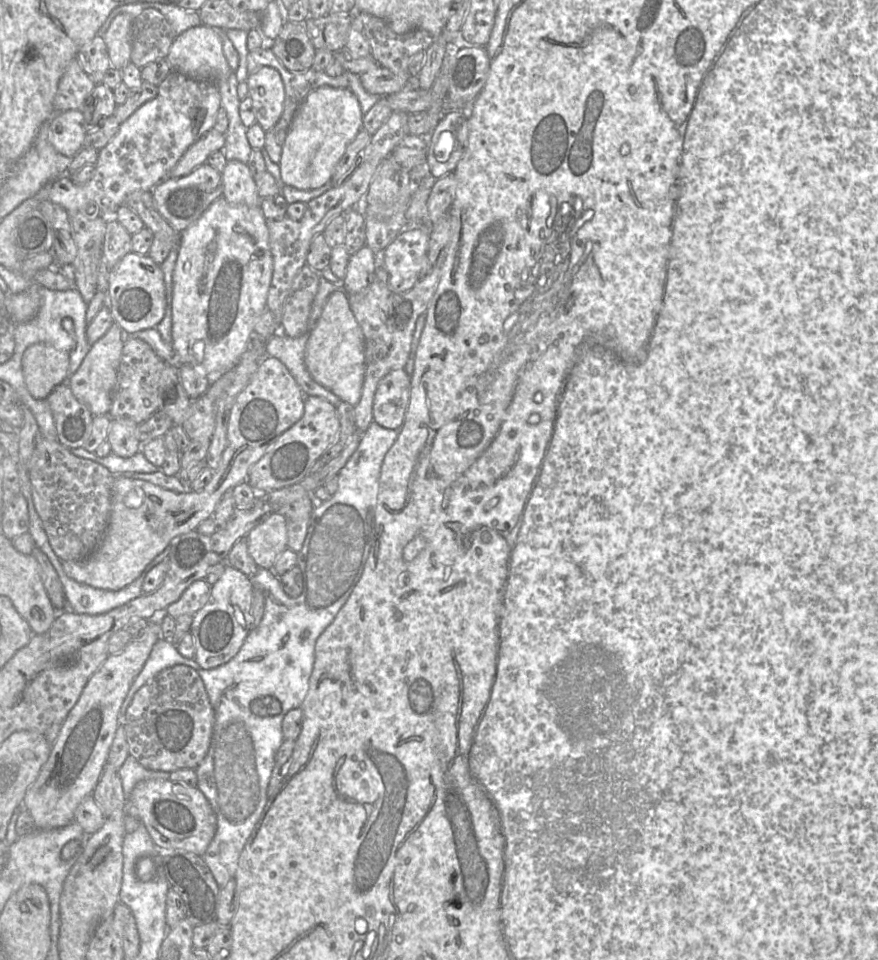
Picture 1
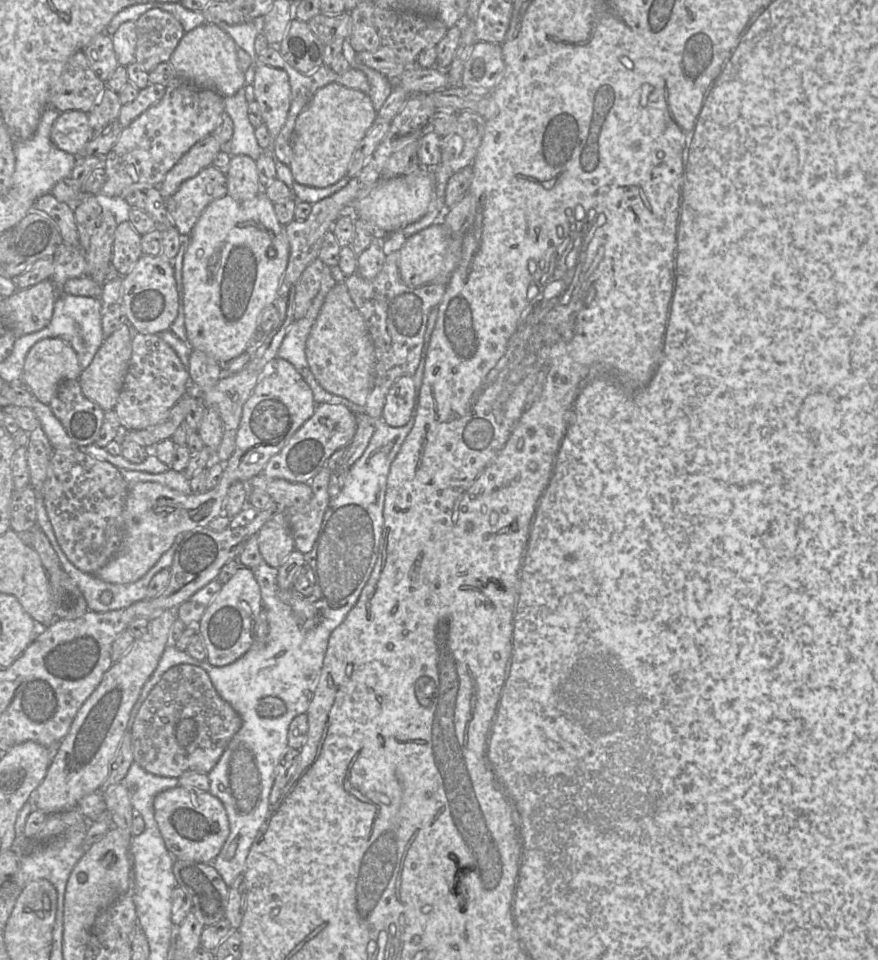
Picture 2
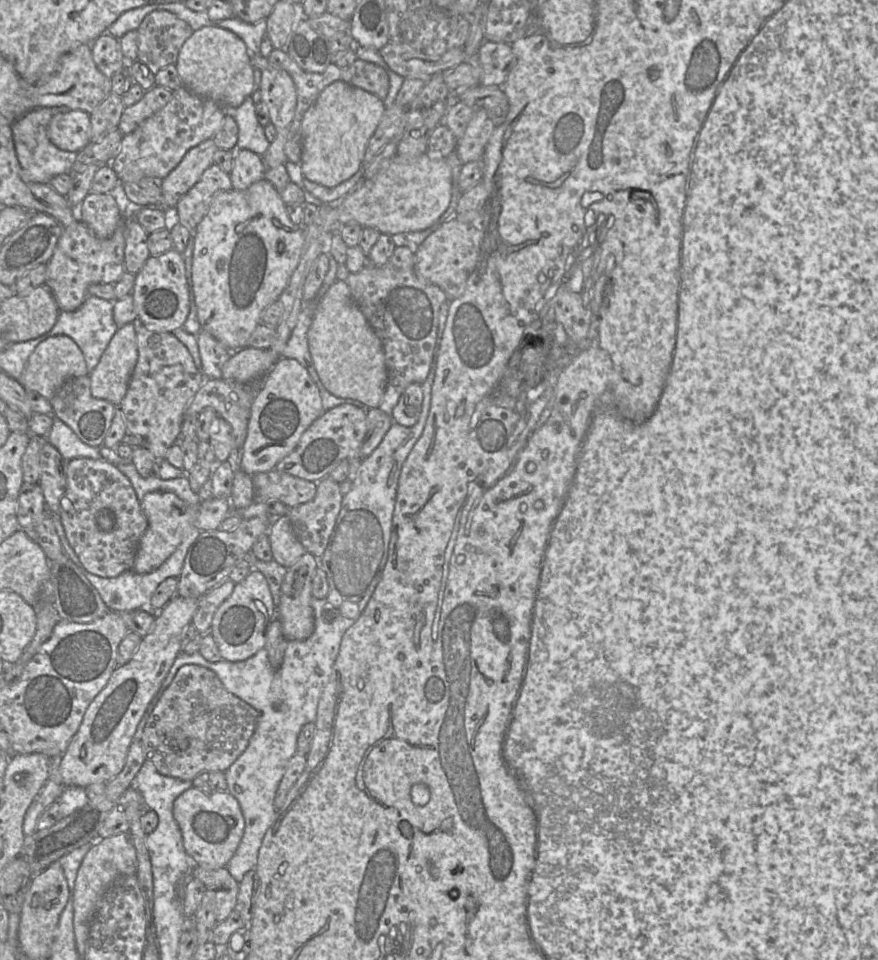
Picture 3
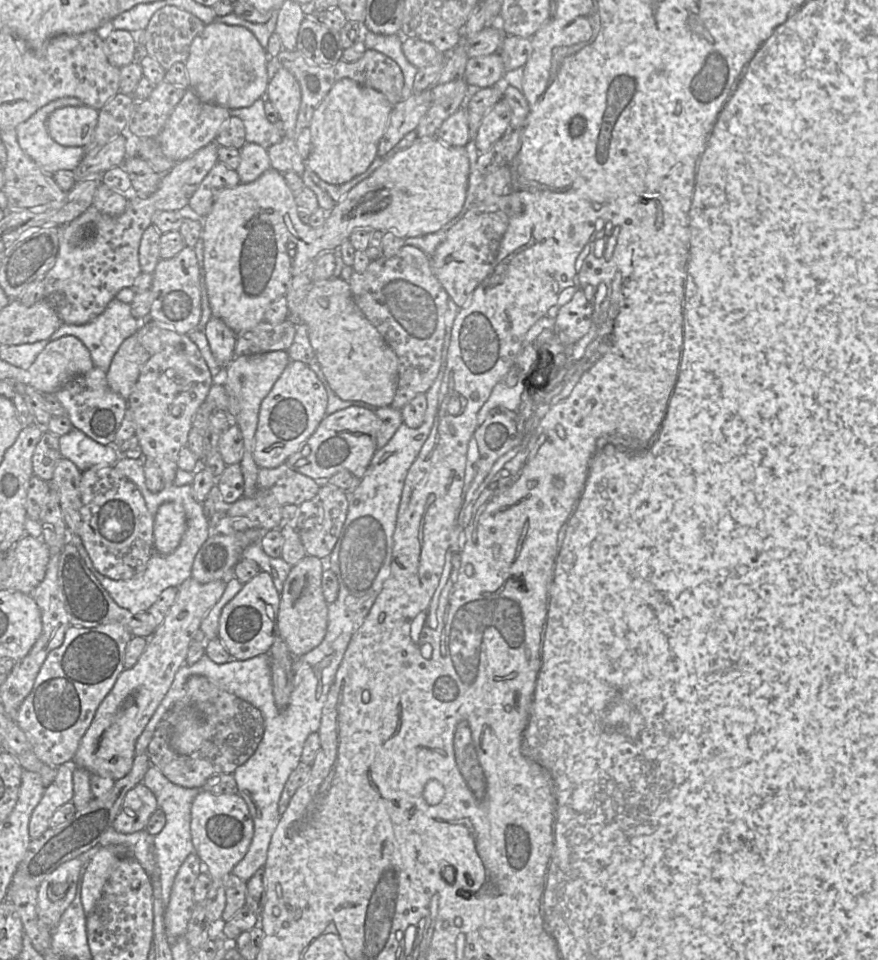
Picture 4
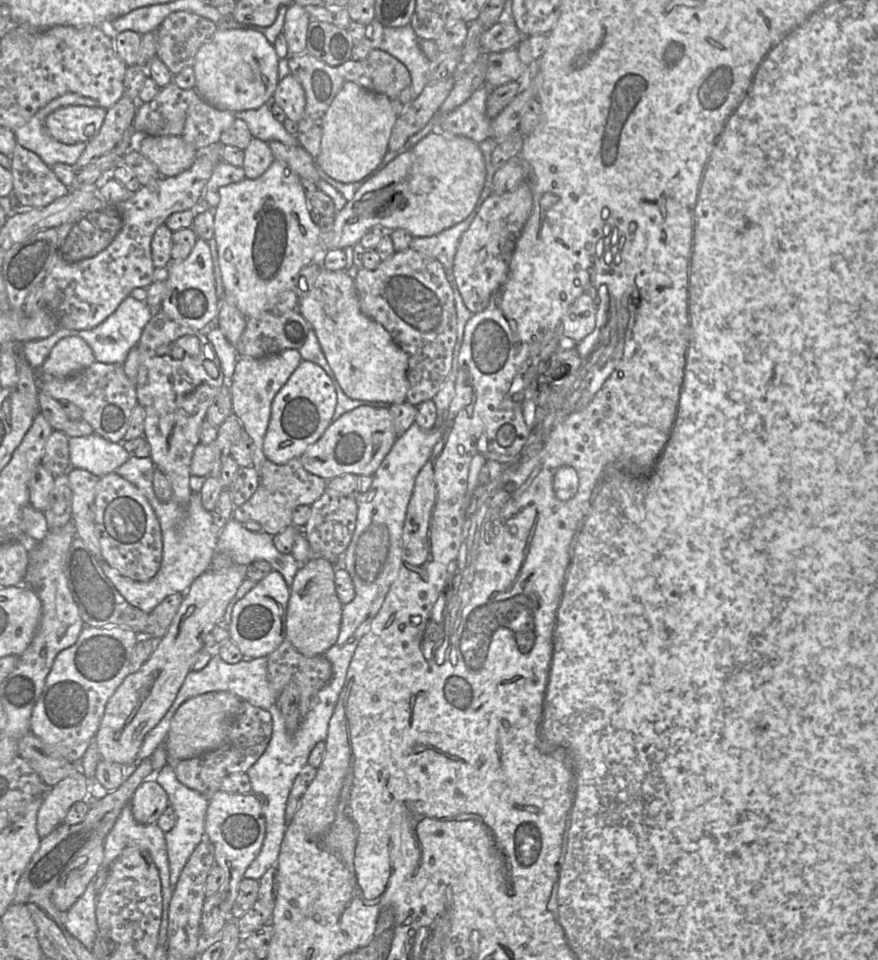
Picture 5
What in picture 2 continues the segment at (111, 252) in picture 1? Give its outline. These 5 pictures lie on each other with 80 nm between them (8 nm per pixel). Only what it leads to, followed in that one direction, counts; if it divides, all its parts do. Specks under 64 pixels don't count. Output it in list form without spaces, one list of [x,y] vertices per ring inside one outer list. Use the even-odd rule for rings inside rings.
[[[129,221],[117,225],[112,248],[111,268],[121,276],[128,274],[143,255],[141,235]]]

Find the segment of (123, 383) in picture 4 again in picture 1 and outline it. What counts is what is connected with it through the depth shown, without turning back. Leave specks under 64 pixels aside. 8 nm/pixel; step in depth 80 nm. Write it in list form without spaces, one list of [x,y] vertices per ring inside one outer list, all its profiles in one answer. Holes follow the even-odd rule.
[[[114,323],[100,339],[91,345],[79,368],[67,379],[67,384],[74,396],[87,406],[94,416],[109,415],[126,336],[131,335],[127,335],[117,323]]]

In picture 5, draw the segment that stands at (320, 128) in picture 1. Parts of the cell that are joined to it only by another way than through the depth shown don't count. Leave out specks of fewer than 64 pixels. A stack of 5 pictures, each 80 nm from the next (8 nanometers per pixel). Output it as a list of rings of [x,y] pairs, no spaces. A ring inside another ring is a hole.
[[[354,82],[344,83],[323,117],[321,149],[315,163],[335,181],[362,180],[378,167],[388,152],[396,119],[386,95],[366,90]]]

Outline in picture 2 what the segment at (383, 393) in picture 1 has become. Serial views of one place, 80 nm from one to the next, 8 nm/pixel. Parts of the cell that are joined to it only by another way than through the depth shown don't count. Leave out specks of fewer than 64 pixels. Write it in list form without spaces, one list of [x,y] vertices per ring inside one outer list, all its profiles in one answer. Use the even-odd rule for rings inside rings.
[[[403,376],[393,383],[386,395],[382,420],[391,427],[403,427],[413,417],[415,404],[413,378]]]

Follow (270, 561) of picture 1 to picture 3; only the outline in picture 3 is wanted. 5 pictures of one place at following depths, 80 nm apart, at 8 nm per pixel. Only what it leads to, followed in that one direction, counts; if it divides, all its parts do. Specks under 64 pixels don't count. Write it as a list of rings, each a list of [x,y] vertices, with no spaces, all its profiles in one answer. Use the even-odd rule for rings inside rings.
[[[288,516],[274,517],[267,530],[273,560],[289,568],[306,553],[297,539]]]

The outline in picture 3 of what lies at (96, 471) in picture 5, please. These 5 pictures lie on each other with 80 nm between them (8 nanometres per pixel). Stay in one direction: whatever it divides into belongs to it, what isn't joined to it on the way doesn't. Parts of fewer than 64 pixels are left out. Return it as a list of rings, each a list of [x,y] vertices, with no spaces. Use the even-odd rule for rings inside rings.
[[[54,417],[47,439],[65,460],[74,458],[103,460],[100,447],[89,446],[82,442],[69,426],[57,417]]]

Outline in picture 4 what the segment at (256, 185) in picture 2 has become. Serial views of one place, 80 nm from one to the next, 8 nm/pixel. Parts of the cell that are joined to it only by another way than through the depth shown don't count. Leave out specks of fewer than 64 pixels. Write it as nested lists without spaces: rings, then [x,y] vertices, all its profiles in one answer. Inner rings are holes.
[[[245,143],[239,149],[240,162],[236,169],[240,183],[250,183],[259,178],[270,168],[267,149],[256,143]]]

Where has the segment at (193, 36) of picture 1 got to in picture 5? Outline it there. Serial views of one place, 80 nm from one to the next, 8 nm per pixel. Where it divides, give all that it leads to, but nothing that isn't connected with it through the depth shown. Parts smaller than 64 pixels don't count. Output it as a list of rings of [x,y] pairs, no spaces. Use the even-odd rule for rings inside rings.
[[[221,29],[198,50],[193,64],[194,89],[203,101],[232,113],[272,102],[279,82],[279,57],[264,35],[253,30]]]

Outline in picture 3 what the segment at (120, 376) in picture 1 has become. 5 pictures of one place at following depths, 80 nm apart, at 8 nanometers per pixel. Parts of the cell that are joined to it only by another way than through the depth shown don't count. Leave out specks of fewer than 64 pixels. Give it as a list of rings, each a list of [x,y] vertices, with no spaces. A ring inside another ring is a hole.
[[[135,321],[134,326],[136,330],[138,360],[129,381],[126,394],[117,408],[123,414],[127,434],[142,437],[146,442],[146,448],[158,462],[161,462],[165,460],[168,449],[178,439],[184,419],[184,412],[188,404],[207,379],[195,365],[188,348],[172,332],[149,330],[139,321]]]

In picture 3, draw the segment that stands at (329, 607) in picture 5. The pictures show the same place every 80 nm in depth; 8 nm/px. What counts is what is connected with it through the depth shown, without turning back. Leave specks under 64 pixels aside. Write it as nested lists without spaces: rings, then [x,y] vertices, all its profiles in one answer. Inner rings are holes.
[[[306,552],[287,568],[281,583],[277,620],[287,641],[306,640],[314,632],[315,617],[311,601],[312,581],[317,565],[318,558]]]

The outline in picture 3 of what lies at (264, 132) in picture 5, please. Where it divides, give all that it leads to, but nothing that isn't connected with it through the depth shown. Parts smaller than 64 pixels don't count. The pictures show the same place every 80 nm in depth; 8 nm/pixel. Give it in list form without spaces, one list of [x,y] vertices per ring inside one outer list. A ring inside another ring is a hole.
[[[247,97],[239,107],[223,106],[224,112],[232,117],[238,126],[236,150],[247,149],[262,156],[270,146],[265,137],[264,127],[255,113],[256,103]]]

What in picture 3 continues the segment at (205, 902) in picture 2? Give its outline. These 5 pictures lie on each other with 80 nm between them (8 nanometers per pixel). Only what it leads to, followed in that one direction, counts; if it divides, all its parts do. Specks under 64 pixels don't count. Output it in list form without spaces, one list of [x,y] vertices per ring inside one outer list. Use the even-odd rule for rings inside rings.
[[[195,864],[190,874],[205,885],[206,895],[214,900],[217,923],[224,921],[235,909],[239,883],[226,868],[209,869]]]

